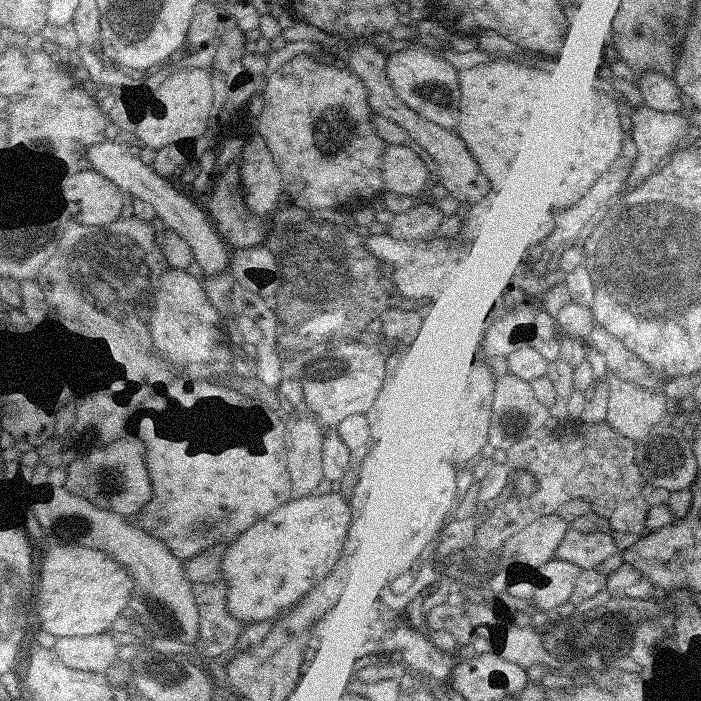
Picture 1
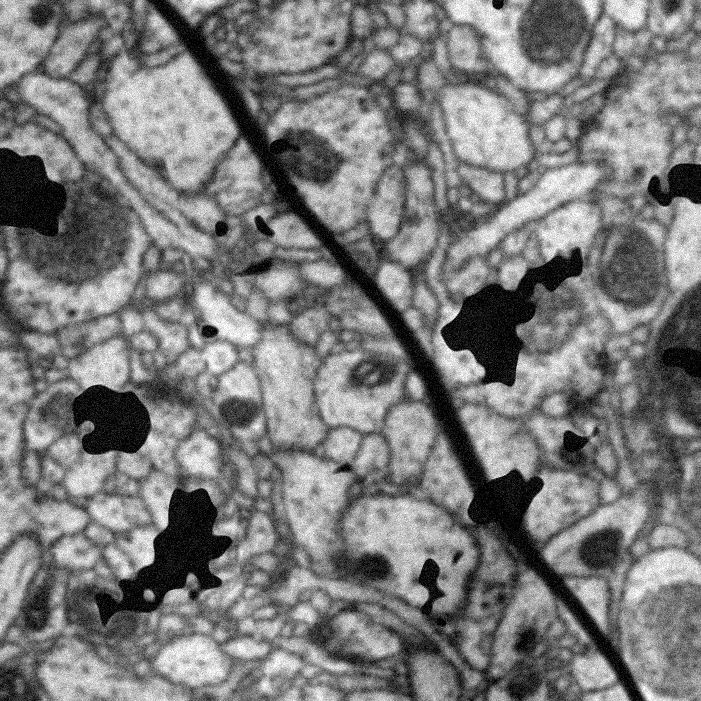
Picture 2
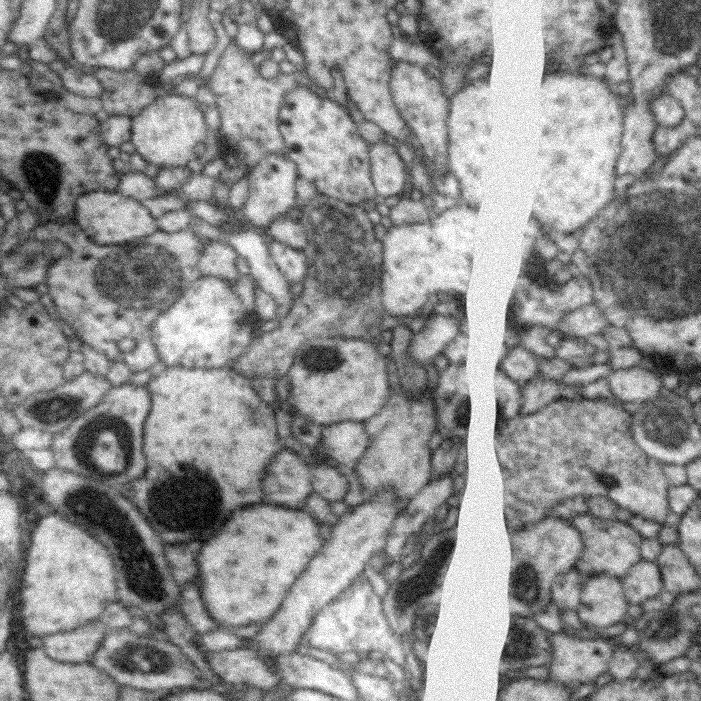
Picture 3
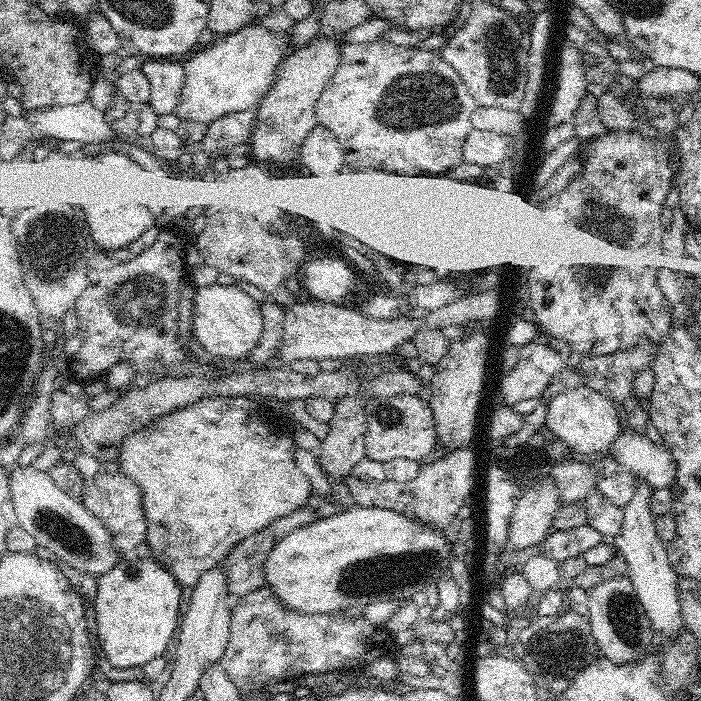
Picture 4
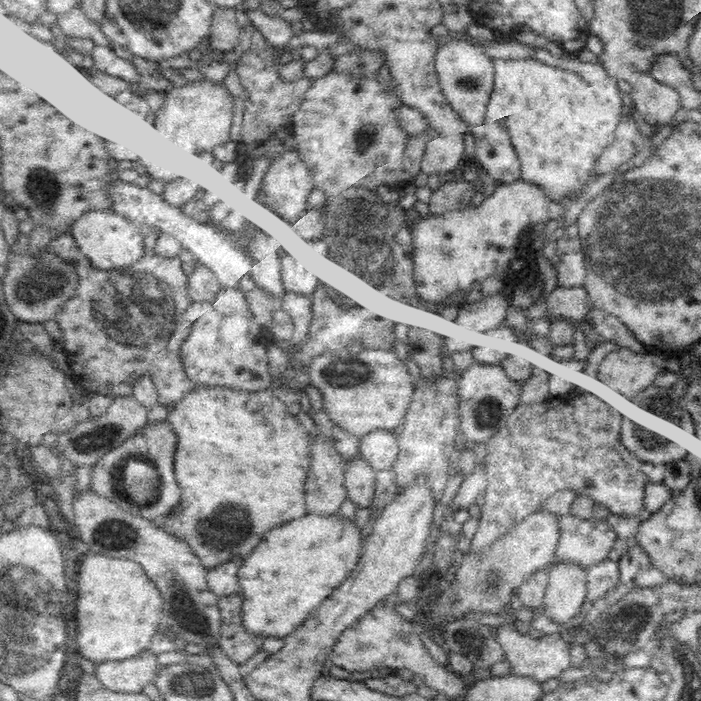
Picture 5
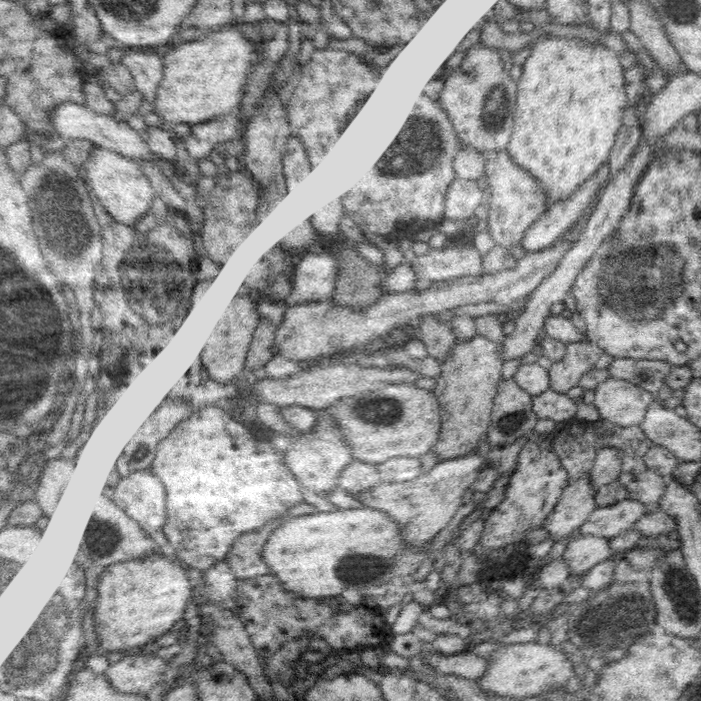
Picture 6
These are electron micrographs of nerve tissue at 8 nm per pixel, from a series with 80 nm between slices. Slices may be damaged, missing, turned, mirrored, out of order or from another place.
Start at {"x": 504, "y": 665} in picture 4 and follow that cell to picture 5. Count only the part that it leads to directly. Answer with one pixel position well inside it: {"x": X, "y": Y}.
{"x": 498, "y": 699}

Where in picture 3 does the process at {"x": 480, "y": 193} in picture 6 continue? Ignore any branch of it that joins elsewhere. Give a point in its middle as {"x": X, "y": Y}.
{"x": 388, "y": 171}

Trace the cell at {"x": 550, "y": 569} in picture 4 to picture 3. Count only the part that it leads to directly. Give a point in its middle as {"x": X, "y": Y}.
{"x": 604, "y": 602}

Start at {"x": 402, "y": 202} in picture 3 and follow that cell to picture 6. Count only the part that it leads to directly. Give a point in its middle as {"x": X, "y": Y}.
{"x": 445, "y": 263}

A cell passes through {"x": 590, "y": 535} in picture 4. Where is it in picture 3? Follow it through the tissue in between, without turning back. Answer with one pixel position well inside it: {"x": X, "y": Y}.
{"x": 610, "y": 547}

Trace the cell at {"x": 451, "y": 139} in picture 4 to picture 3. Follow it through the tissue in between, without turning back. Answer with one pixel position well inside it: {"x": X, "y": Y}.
{"x": 324, "y": 142}

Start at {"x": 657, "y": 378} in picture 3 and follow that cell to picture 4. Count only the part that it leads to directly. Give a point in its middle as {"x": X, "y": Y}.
{"x": 590, "y": 421}

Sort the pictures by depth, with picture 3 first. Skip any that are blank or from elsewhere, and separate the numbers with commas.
3, 5, 1, 2, 6, 4

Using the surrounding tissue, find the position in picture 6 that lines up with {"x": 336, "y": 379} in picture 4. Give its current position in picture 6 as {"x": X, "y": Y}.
{"x": 312, "y": 381}

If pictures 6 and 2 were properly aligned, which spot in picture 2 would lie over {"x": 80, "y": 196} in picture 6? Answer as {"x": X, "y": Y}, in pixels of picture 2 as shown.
{"x": 609, "y": 244}

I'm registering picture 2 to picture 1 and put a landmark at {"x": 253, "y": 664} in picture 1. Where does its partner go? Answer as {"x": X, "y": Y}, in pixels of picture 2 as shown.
{"x": 446, "y": 674}

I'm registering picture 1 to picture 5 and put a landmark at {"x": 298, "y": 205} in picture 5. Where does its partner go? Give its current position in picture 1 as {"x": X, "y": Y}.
{"x": 265, "y": 204}

